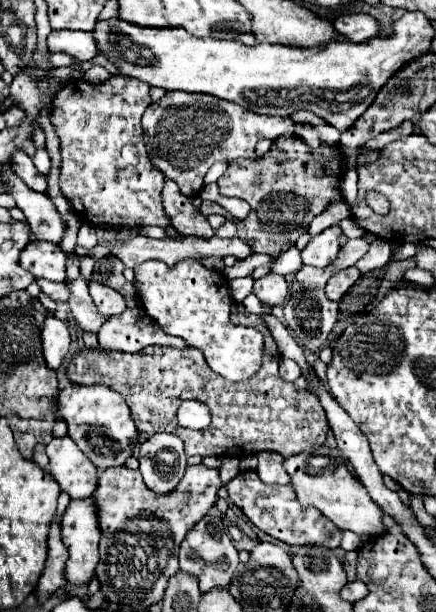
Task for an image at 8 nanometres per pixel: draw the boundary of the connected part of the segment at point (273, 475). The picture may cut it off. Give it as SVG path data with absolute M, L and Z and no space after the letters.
M261 452L257 454L257 458L259 458L259 466L255 472L263 484L289 484L289 474L285 474L281 454Z

